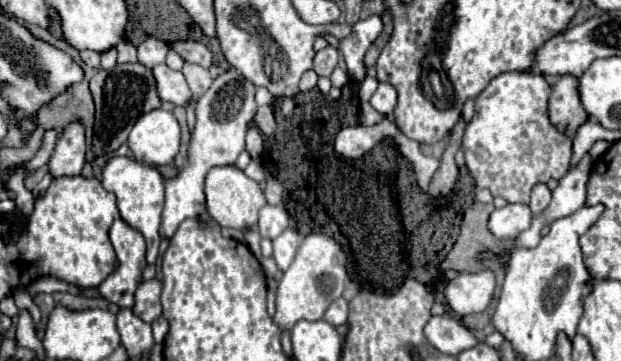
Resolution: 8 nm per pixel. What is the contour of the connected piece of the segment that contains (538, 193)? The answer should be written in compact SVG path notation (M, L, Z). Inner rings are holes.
M537 183L531 191L531 201L529 201L529 207L533 213L541 213L547 209L547 205L551 203L551 191L545 183Z

